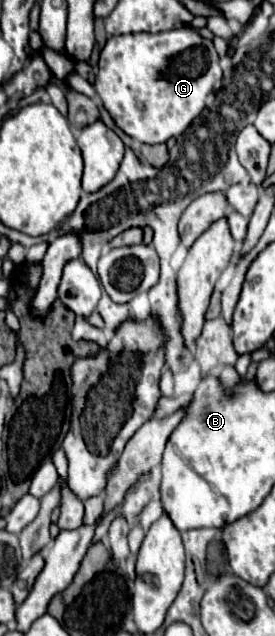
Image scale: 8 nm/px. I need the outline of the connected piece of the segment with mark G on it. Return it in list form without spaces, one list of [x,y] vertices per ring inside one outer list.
[[[190,27],[170,29],[164,33],[130,33],[110,37],[100,53],[98,69],[94,87],[116,125],[132,139],[150,145],[178,137],[204,109],[204,99],[214,89],[214,83],[222,79],[220,59],[212,41],[200,37]]]

